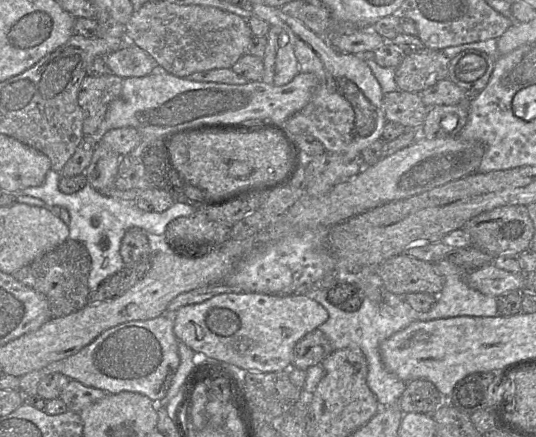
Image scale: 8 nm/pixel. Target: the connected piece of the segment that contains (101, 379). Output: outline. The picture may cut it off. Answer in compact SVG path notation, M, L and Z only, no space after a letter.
M166 311L154 319L129 321L112 327L78 353L21 376L19 391L24 397L36 395L43 377L61 373L107 394L135 392L153 402L160 402L165 398L180 363L178 339L173 331L174 320L175 312Z

